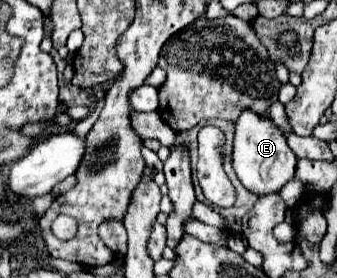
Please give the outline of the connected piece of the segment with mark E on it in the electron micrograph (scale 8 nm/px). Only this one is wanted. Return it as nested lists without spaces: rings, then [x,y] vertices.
[[[245,108],[235,120],[235,136],[233,136],[233,152],[231,164],[235,168],[241,184],[255,194],[271,194],[279,192],[285,182],[293,178],[297,158],[287,144],[287,136],[275,126],[271,118],[263,118],[261,114]]]

